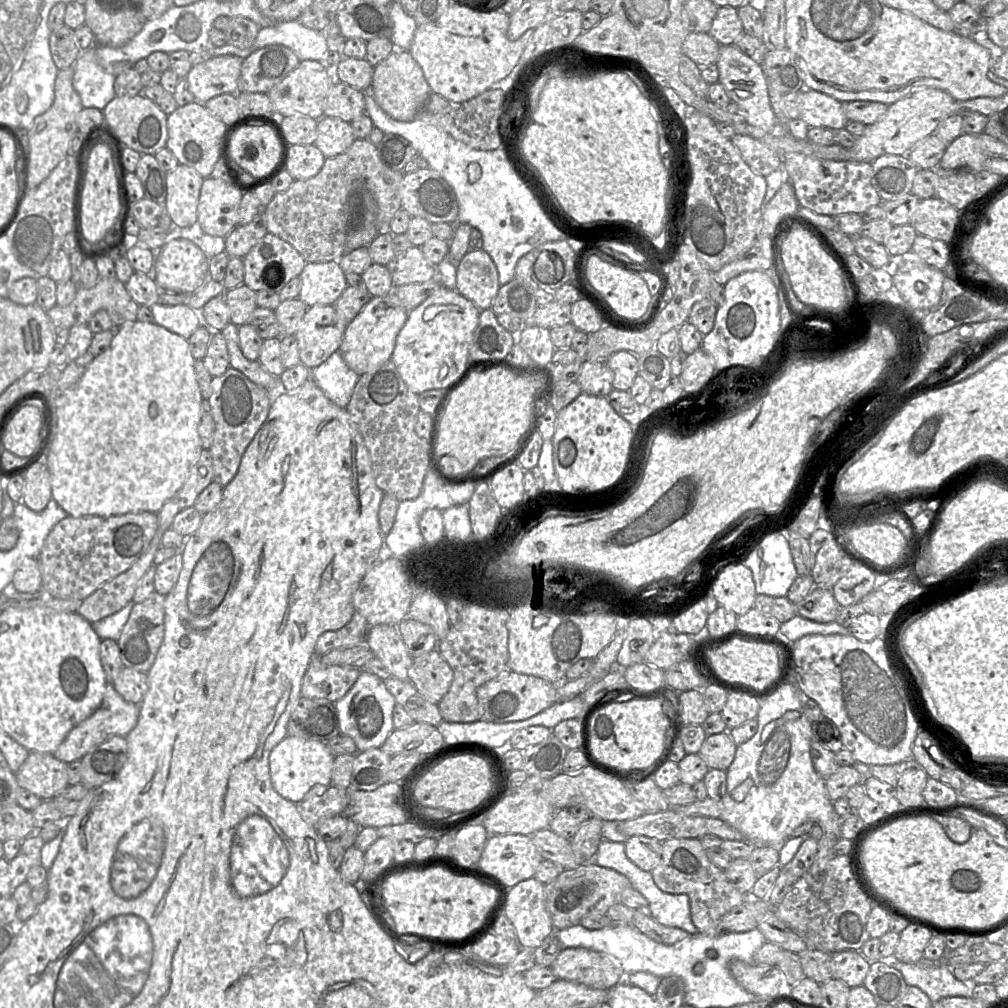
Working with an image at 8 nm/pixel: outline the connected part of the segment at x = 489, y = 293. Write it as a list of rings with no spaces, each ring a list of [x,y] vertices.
[[[483,249],[469,250],[457,263],[456,290],[480,310],[491,308],[499,288],[497,268]]]

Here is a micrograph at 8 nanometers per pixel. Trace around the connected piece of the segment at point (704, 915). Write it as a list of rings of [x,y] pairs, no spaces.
[[[669,839],[662,842],[662,855],[651,871],[657,887],[668,894],[685,894],[689,898],[691,920],[698,934],[716,937],[721,931],[721,918],[742,905],[749,895],[742,894],[728,879],[725,871],[716,867],[707,857],[699,839]]]

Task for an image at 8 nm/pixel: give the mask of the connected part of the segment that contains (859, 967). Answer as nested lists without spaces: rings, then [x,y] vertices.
[[[841,951],[831,954],[832,978],[843,981],[849,988],[863,985],[871,963],[860,951]]]

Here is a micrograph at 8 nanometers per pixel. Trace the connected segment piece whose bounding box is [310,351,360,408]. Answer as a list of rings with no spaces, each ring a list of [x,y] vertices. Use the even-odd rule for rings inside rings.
[[[339,351],[311,370],[311,377],[326,397],[338,407],[345,408],[353,394],[359,375],[351,370]]]

